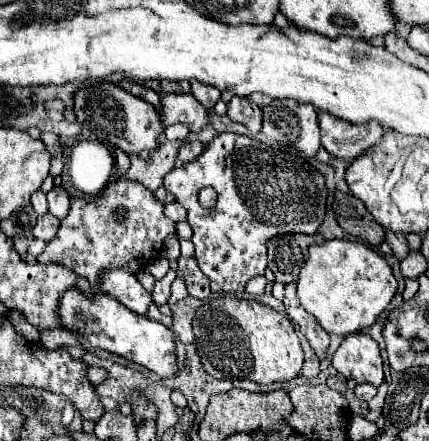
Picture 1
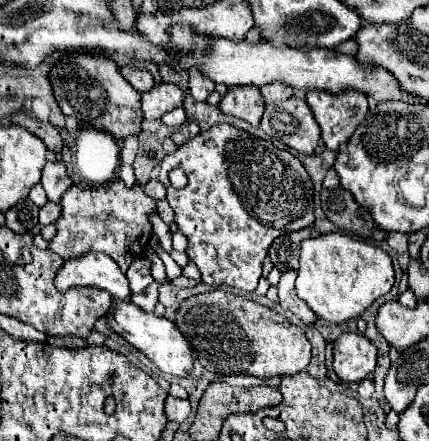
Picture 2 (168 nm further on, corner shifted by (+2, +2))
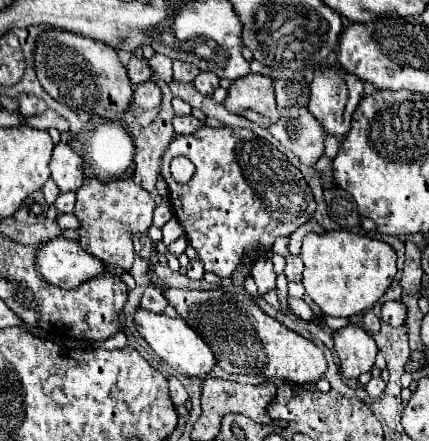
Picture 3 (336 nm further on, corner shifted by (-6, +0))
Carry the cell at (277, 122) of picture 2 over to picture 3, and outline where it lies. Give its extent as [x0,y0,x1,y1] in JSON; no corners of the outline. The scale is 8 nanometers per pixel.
[268,106,324,166]

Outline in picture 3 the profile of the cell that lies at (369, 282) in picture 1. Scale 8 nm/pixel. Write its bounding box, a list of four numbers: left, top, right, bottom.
[302,230,396,318]

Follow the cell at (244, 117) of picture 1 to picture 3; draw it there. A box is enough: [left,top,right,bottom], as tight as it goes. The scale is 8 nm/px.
[224,74,278,128]

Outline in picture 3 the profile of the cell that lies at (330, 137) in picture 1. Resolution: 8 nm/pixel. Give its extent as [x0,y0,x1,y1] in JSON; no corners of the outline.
[308,68,364,138]

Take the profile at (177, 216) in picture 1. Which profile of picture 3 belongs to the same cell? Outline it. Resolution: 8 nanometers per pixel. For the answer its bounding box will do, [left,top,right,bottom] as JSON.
[152,200,175,229]

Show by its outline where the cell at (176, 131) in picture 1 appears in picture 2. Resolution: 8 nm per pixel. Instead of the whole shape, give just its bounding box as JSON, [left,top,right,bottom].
[162,108,186,128]

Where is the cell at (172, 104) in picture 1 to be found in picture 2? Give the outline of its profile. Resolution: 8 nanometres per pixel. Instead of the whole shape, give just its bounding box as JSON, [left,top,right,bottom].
[142,82,184,120]

